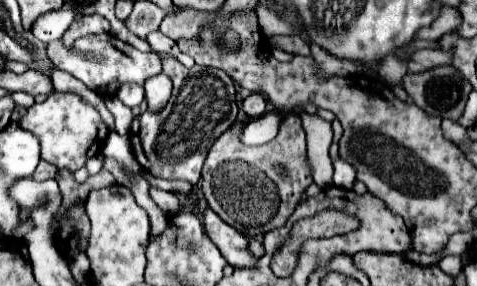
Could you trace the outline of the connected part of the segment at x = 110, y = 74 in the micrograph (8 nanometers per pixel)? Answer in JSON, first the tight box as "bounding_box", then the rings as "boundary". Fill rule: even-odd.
{"bounding_box":[48,34,162,90],"boundary":[[[92,34],[92,36],[78,38],[74,42],[72,50],[64,48],[62,40],[54,40],[54,42],[48,44],[48,58],[54,62],[56,68],[60,68],[64,72],[70,72],[74,78],[82,80],[90,90],[104,90],[108,86],[118,90],[118,86],[124,84],[124,82],[144,84],[144,80],[148,80],[150,76],[154,76],[162,70],[162,60],[156,52],[144,54],[144,52],[136,50],[134,46],[118,40],[112,34]],[[82,52],[102,52],[102,60],[88,58]]]}

